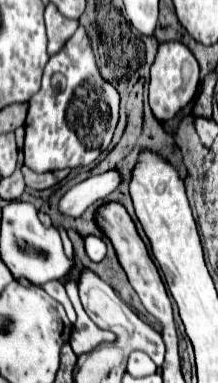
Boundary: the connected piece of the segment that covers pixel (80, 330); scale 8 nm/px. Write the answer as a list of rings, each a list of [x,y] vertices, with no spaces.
[[[83,311],[83,317],[77,315],[77,321],[73,325],[73,333],[71,333],[71,349],[75,355],[83,355],[89,353],[91,349],[95,349],[103,339],[103,331],[87,317],[87,313]]]

